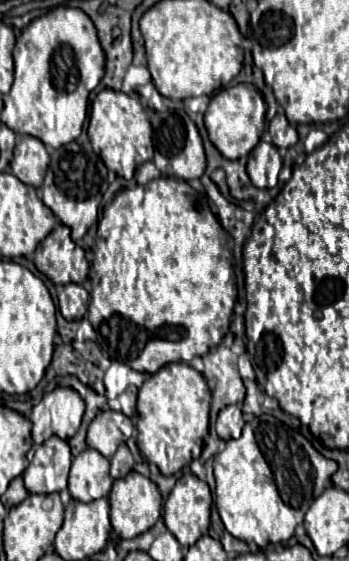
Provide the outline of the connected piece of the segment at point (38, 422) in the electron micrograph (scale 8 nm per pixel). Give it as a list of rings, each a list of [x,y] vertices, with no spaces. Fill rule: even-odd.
[[[56,386],[52,392],[44,394],[40,404],[30,412],[32,440],[42,444],[50,436],[58,436],[62,440],[72,438],[80,428],[84,410],[84,400],[74,388]]]

